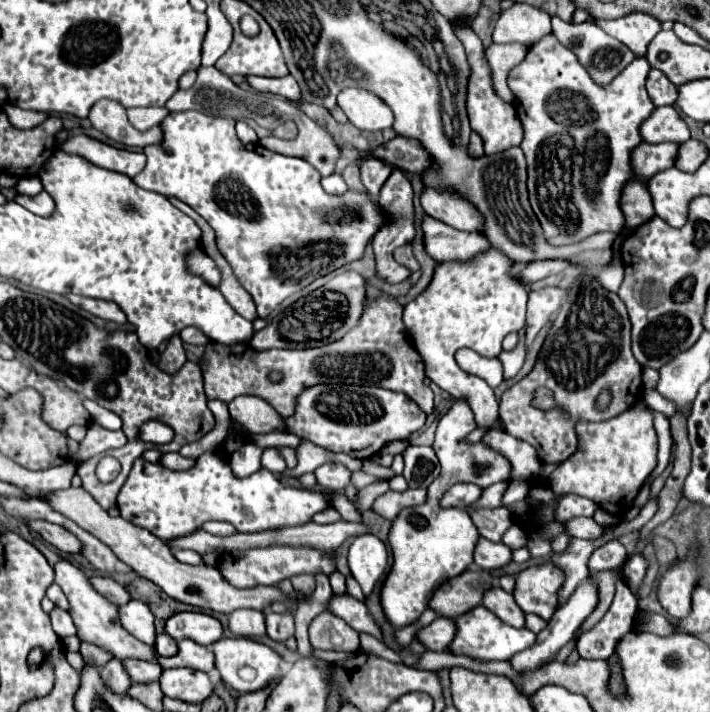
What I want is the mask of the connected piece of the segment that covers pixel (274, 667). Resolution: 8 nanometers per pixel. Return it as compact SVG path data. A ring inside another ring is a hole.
M222 638L210 646L216 654L216 668L222 676L222 680L232 686L238 694L254 692L258 688L264 688L270 682L278 682L282 678L280 670L280 656L268 648L262 642L250 640L250 638Z

